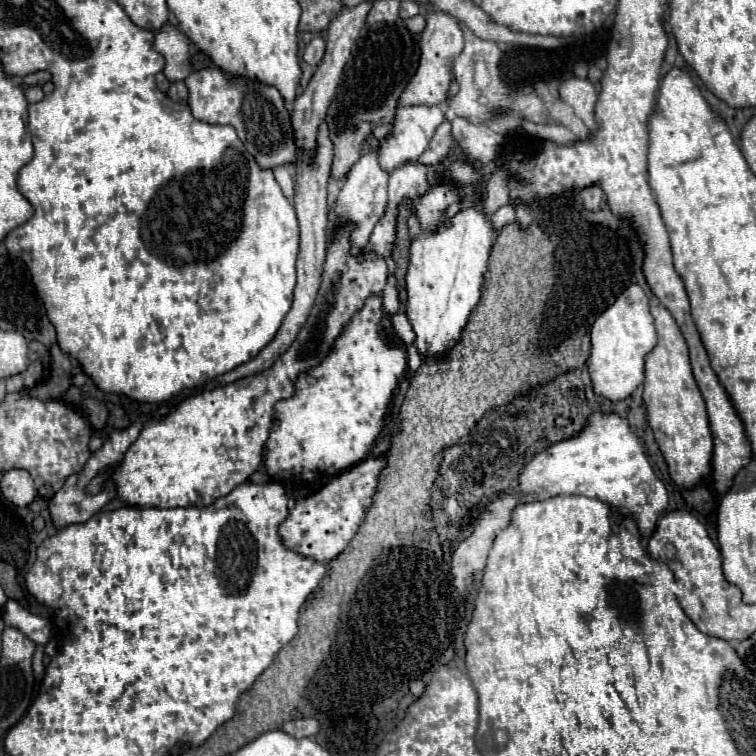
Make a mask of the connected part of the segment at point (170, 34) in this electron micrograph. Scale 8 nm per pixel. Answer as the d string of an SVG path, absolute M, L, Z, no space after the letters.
M165 24L155 36L155 48L165 58L165 76L171 82L185 80L189 74L189 40L177 30L177 26Z

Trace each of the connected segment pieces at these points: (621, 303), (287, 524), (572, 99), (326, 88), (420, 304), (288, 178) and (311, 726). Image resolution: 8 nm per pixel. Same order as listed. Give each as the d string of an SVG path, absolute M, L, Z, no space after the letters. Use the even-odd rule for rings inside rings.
M627 286L621 296L609 306L591 328L591 354L587 360L593 392L617 402L629 398L643 382L645 354L657 344L653 316L649 312L649 298L641 286Z
M385 454L367 458L355 464L353 468L337 474L317 494L299 500L295 508L289 510L287 520L279 526L279 534L285 546L321 562L329 562L335 556L339 556L347 548L359 526L363 524L363 518L373 504L375 488L379 482L379 474L385 468L385 462L387 462Z
M567 78L559 86L559 96L565 104L573 108L573 112L585 122L589 130L597 128L595 122L595 102L597 102L597 90L589 80L581 78Z
M363 2L355 8L343 8L337 18L329 24L327 30L327 50L325 50L325 58L319 64L319 70L313 74L311 82L307 84L307 88L297 96L297 100L293 102L293 112L291 112L291 126L295 130L295 144L297 144L297 152L301 154L309 154L313 156L313 152L317 150L317 130L319 124L325 120L327 108L331 104L331 98L335 96L341 72L345 68L345 62L351 56L351 50L359 38L359 32L365 24L367 12L371 8L371 2Z
M439 184L439 186L433 186L431 190L427 190L421 196L421 202L417 206L417 218L419 218L423 232L419 238L415 238L411 242L411 256L409 256L409 270L407 270L407 296L409 298L407 298L405 312L417 334L415 346L419 348L419 354L423 354L425 358L437 358L447 348L451 348L455 342L459 342L461 332L471 316L471 310L479 302L483 274L487 272L487 260L489 260L489 252L491 252L493 240L495 240L495 230L491 226L491 220L485 218L481 204L461 210L451 220L451 228L445 228L445 230L437 228L443 220L443 212L457 200L459 200L459 196L457 196L457 190L453 184Z
M277 166L277 168L273 170L273 174L275 174L275 180L279 182L285 198L291 202L291 200L293 200L293 194L295 194L295 190L293 190L293 188L295 188L293 170L291 170L289 166Z
M301 718L301 720L291 720L283 724L283 730L291 734L293 738L305 738L305 736L315 736L319 732L319 722L315 718Z

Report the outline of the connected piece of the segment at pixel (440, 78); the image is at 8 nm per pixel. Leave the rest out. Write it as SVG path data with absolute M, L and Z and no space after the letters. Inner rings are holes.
M433 10L427 16L427 26L421 34L419 46L421 46L419 68L411 78L411 82L407 84L407 90L403 90L403 98L399 98L399 106L417 106L417 104L443 106L449 100L449 86L453 80L453 60L463 50L463 34L459 22L441 10Z

